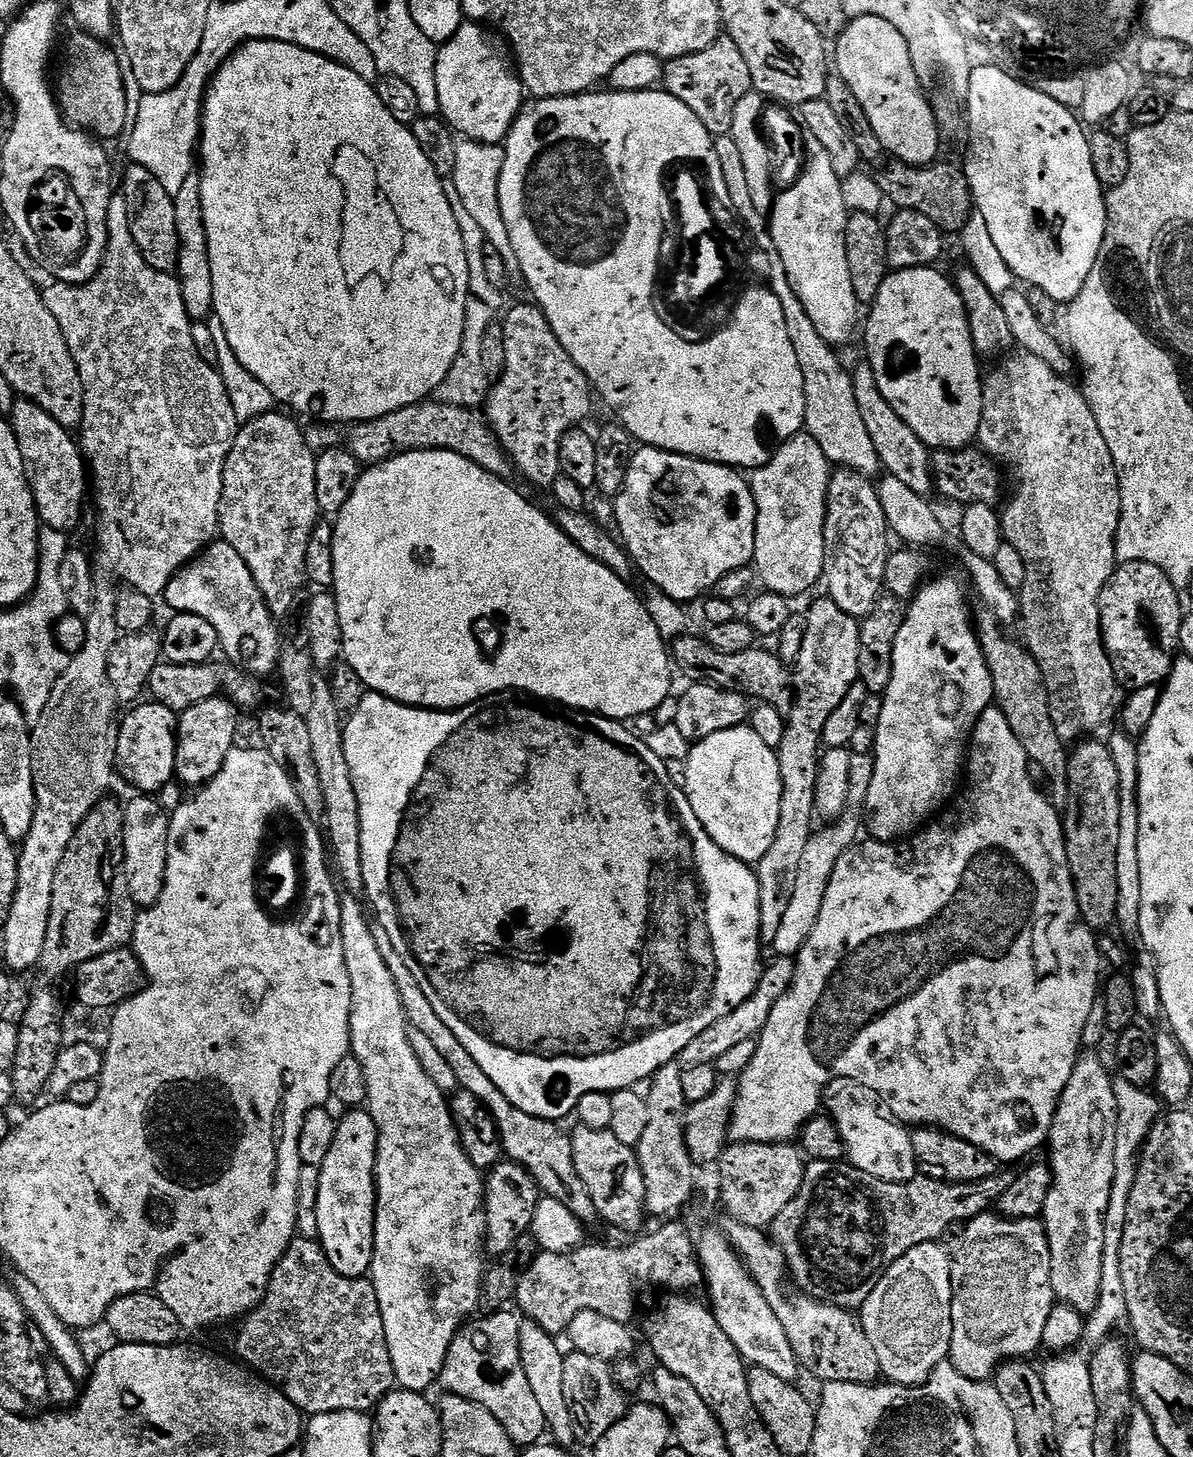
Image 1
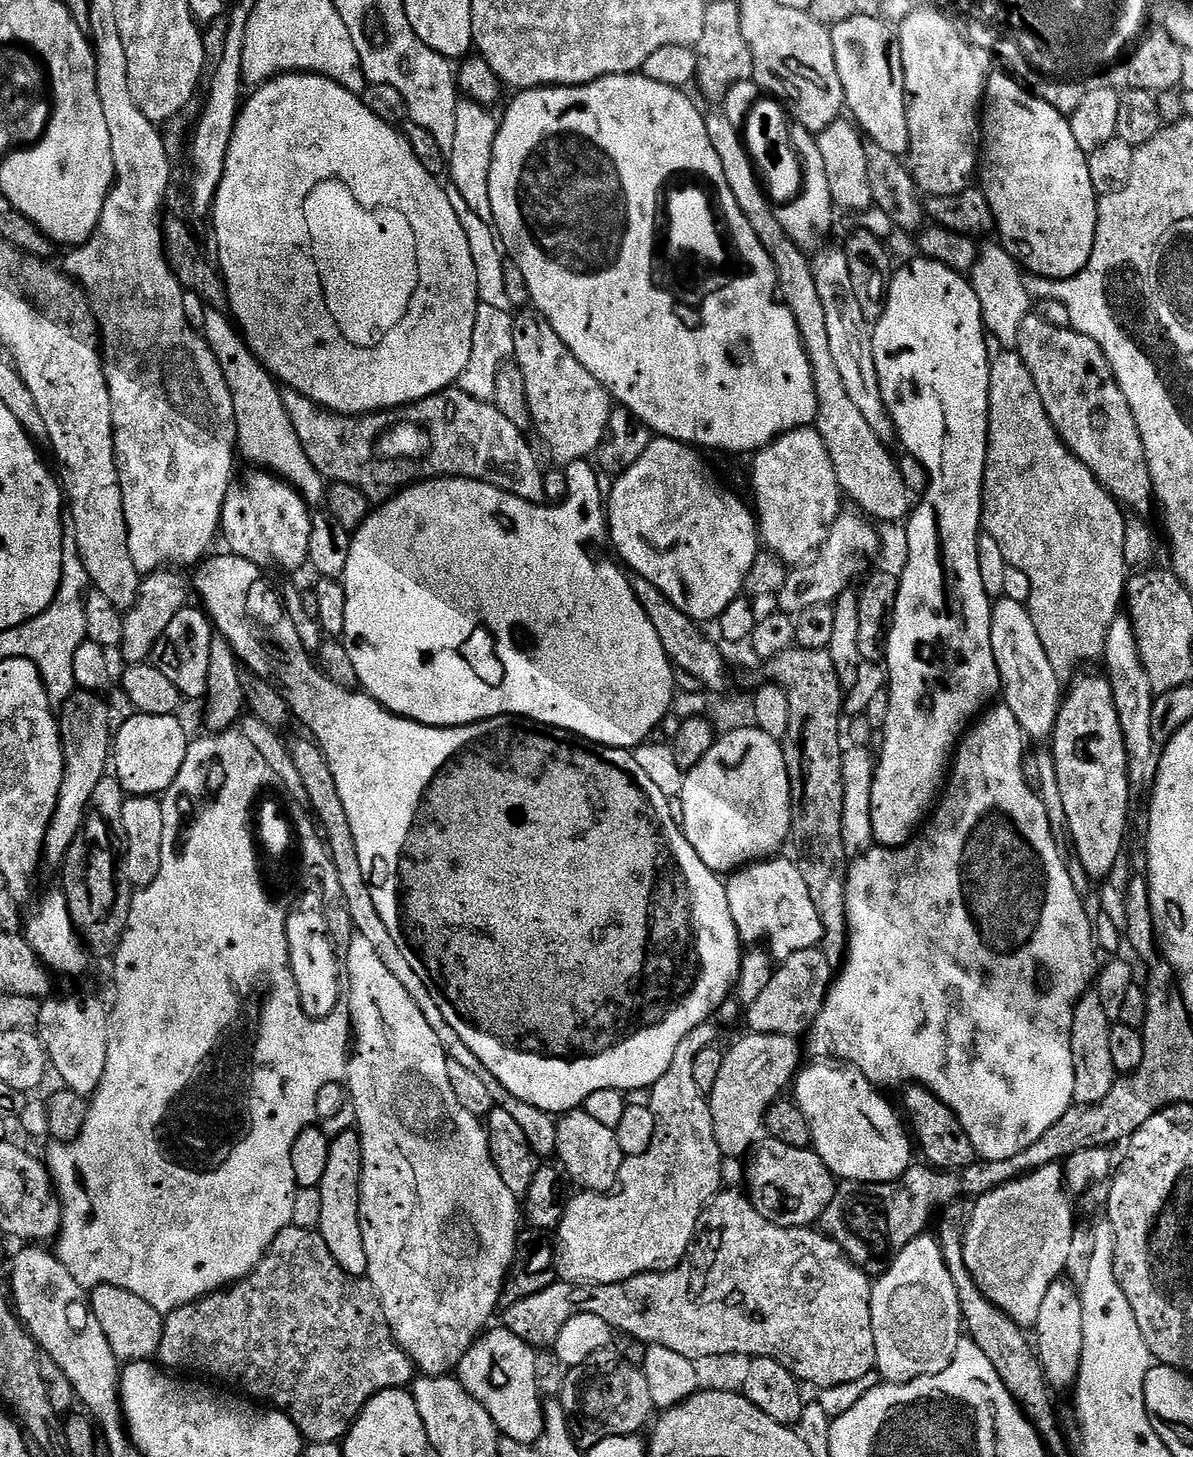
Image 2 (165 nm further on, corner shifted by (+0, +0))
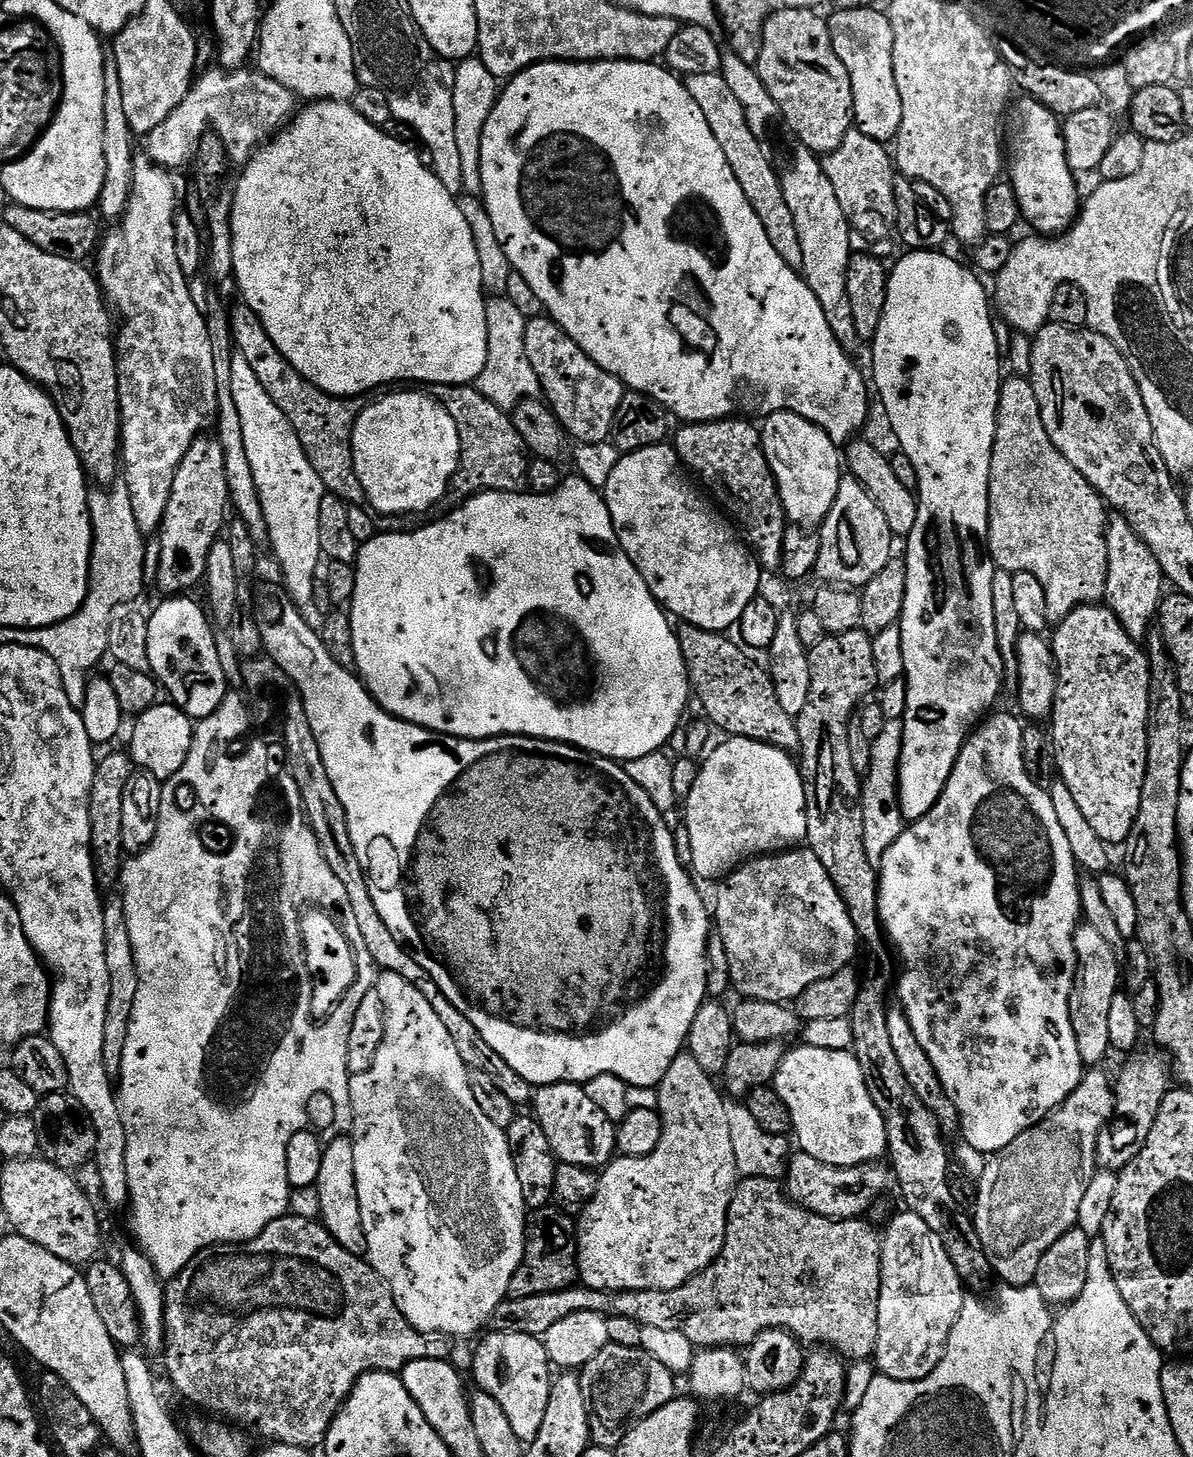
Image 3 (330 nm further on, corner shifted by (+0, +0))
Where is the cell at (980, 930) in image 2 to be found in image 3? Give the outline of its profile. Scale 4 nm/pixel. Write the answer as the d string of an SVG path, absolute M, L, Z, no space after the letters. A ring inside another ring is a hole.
M998 712L989 715L964 743L964 749L958 754L958 762L946 782L946 790L942 790L930 814L926 814L921 820L911 821L898 842L894 842L890 850L886 850L878 865L880 927L884 929L885 937L890 941L899 963L904 963L904 973L901 971L898 976L899 1007L904 1009L910 1026L914 1026L914 1034L918 1034L922 1050L930 1054L930 1062L934 1062L934 1070L938 1070L938 1078L942 1078L942 1086L946 1086L946 1094L950 1094L950 1102L954 1102L958 1110L963 1143L983 1154L1001 1152L1006 1146L1010 1146L1010 1142L1014 1142L1014 1138L1018 1138L1018 1134L1030 1130L1051 1112L1055 1112L1080 1085L1086 1071L1078 1054L1074 1026L1070 1026L1070 994L1076 980L1074 934L1082 920L1082 876L1075 856L1071 853L1069 839L1054 814L1049 789L1040 788L1026 772L1026 762L1023 761L1025 725L1020 724L1021 717Z

